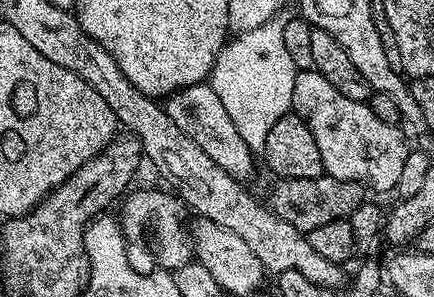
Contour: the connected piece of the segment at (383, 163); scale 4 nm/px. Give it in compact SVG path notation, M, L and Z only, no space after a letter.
M304 69L295 74L293 109L309 127L309 131L313 131L313 139L317 139L317 151L321 151L321 163L326 176L356 181L371 191L374 189L394 190L398 186L405 156L403 141L401 138L395 137L394 128L381 123L381 119L377 119L377 115L373 115L370 104L354 101L341 95L341 91L337 91L337 87L333 87L333 83L329 83L329 79L325 79L314 69Z

